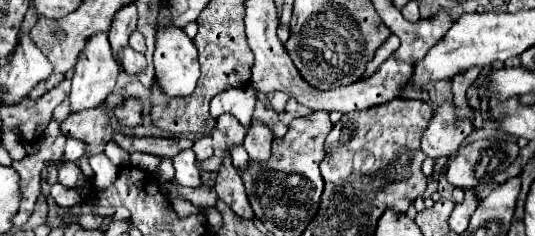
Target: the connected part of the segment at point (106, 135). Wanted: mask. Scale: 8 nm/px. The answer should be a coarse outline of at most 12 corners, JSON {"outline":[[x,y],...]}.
{"outline":[[110,108],[70,114],[66,136],[88,144],[86,156],[102,152],[112,138]]}

